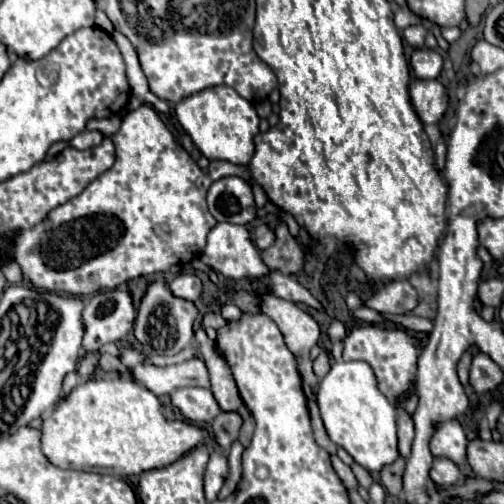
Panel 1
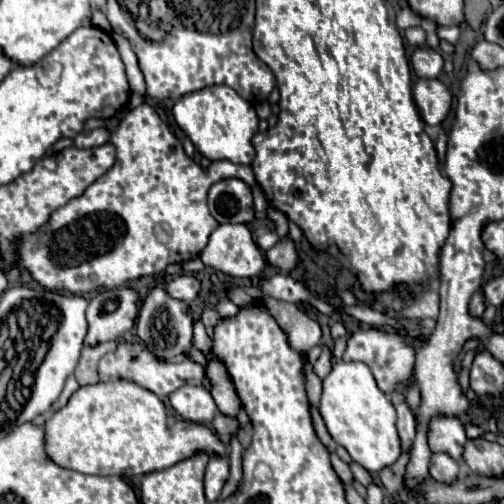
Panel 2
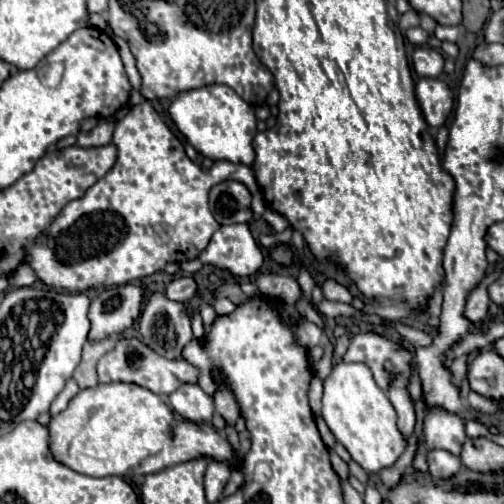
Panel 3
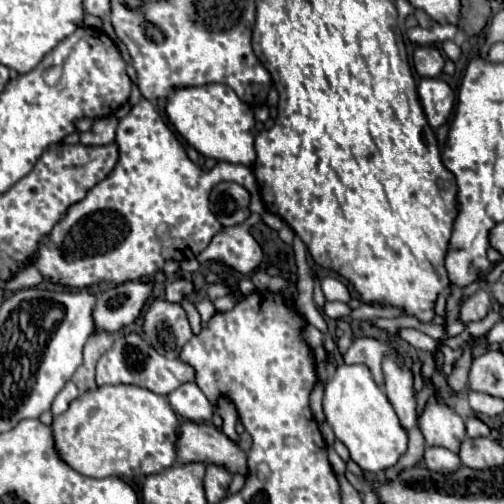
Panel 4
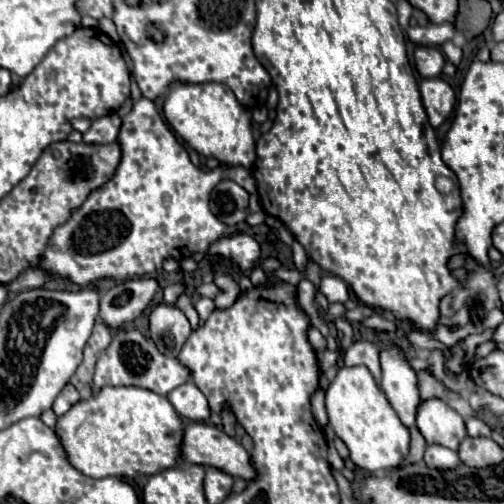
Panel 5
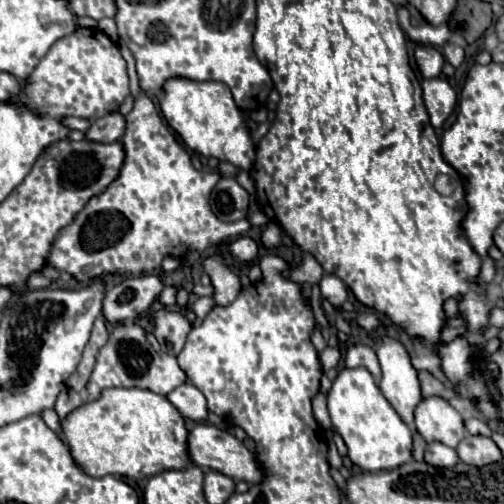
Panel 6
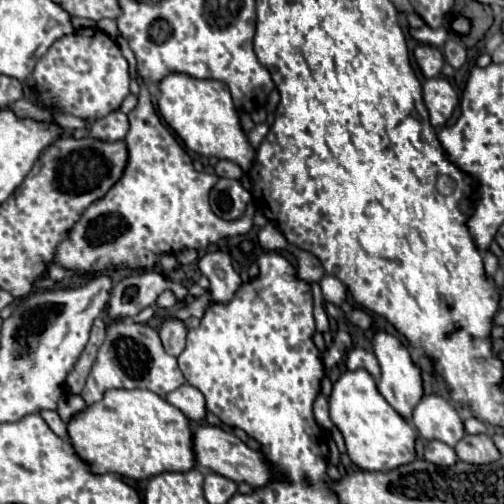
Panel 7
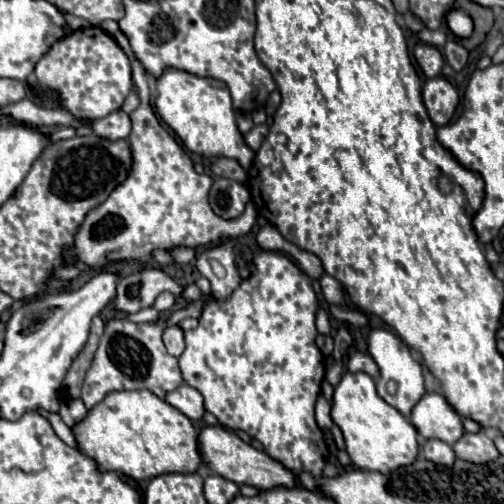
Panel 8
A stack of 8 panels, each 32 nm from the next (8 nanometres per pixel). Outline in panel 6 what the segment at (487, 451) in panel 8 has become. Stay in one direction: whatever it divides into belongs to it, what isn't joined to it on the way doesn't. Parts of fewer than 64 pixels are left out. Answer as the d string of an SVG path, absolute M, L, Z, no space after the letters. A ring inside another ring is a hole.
M468 434L458 444L456 452L464 464L472 464L472 466L488 466L488 464L502 460L500 448L494 444L492 438L486 438L486 436L470 436Z

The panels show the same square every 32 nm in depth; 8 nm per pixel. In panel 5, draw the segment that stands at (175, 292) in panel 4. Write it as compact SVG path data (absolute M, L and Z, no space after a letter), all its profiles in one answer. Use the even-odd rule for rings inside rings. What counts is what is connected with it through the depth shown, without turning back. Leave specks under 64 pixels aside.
M170 284L170 286L166 286L164 288L164 302L166 304L176 304L176 300L178 300L178 296L182 294L182 292L186 292L188 288L184 286L184 284Z

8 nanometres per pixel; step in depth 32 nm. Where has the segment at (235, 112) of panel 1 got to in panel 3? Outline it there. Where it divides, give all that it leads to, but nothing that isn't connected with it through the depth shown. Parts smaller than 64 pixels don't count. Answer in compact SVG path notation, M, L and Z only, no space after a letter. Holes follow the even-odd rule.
M212 84L206 88L178 94L168 108L178 130L190 144L210 160L230 160L234 164L250 166L254 160L252 138L256 134L256 116L248 102L244 102L230 86Z

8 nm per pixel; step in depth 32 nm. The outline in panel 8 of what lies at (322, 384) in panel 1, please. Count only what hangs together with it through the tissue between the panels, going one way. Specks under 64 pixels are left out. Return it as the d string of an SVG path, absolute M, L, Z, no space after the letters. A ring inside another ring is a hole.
M344 372L334 386L332 396L332 420L344 434L346 452L352 462L362 470L392 472L404 464L412 464L418 458L418 432L396 408L386 404L374 386L374 380L366 372Z

